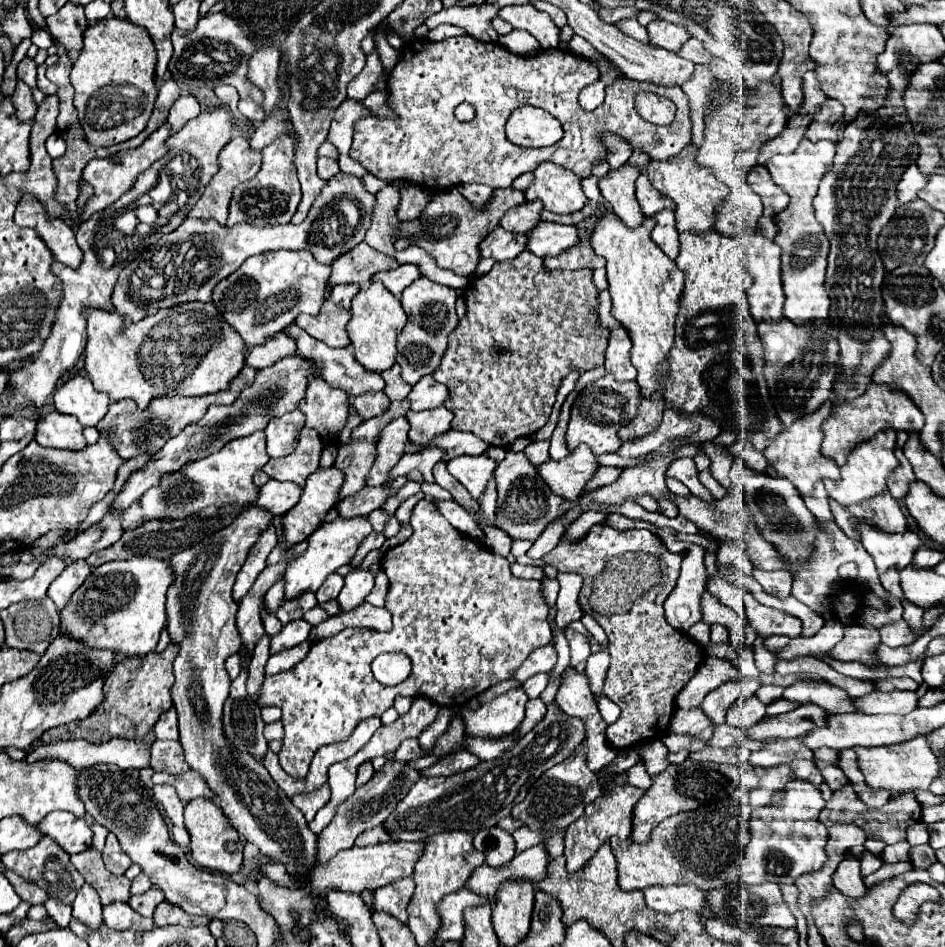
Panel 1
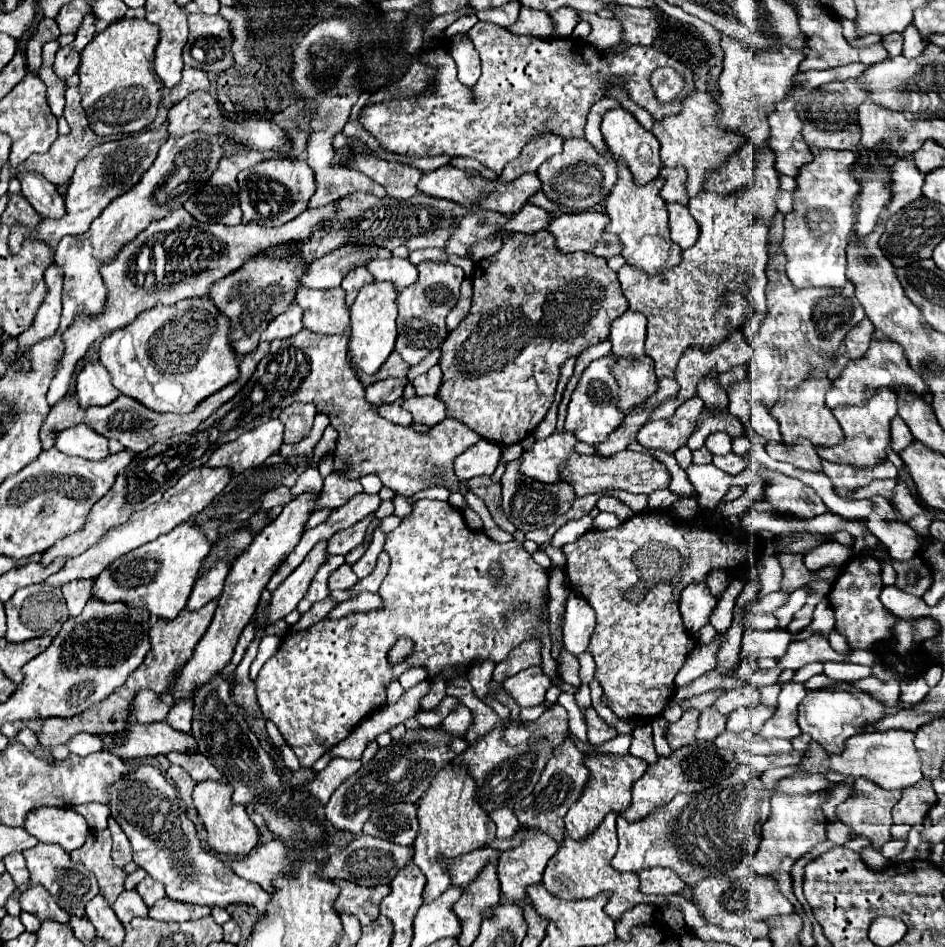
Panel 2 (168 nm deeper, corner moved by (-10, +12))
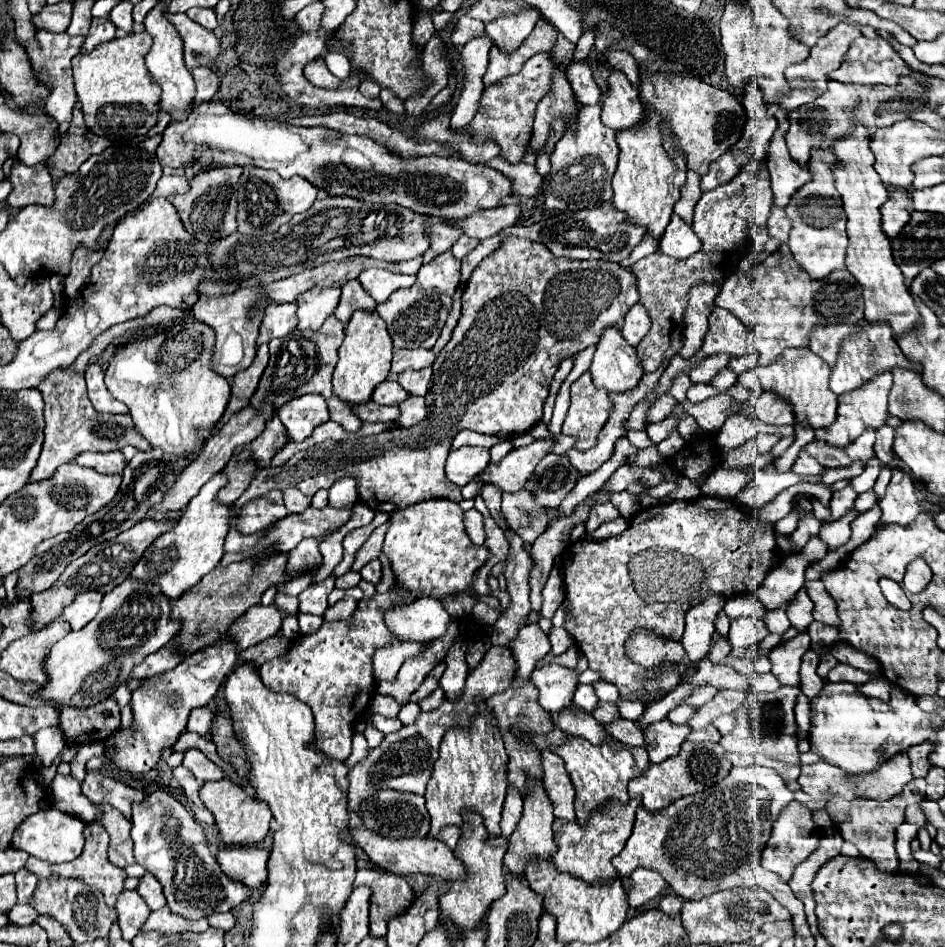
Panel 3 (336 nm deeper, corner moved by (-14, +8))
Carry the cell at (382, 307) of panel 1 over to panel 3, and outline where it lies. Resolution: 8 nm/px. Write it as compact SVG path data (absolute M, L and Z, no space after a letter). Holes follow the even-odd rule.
M354 312L346 324L346 338L338 350L338 364L332 376L334 394L350 404L366 404L372 398L374 388L384 382L390 374L392 362L392 338L388 338L384 322L376 318L376 312Z

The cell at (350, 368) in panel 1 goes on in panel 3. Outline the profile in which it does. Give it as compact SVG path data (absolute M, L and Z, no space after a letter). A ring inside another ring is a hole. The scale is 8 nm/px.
M424 348L396 350L394 352L394 360L392 360L392 372L390 372L390 376L394 378L396 374L400 374L400 370L406 370L406 368L420 370L420 368L432 366L434 360L436 360L436 354L432 350L424 350Z

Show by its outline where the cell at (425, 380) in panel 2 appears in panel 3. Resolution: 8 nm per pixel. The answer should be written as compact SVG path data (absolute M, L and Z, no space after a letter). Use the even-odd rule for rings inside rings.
M422 368L422 370L404 370L396 376L396 382L414 396L426 396L428 392L428 382L432 376L432 368Z

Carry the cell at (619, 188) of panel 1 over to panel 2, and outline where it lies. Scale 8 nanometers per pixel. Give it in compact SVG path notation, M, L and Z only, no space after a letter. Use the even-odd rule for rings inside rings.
M618 108L618 110L610 110L604 114L602 118L602 134L604 134L604 140L606 140L606 146L614 158L616 164L624 164L632 176L634 176L634 184L636 186L644 186L648 182L652 182L660 168L662 168L662 162L660 162L660 156L658 156L658 148L660 144L656 142L654 134L650 134L648 130L644 130L632 114L628 114L626 110Z

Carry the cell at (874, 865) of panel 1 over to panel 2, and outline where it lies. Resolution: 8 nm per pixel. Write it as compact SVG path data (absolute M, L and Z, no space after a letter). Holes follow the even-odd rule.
M890 840L890 842L886 842L886 844L880 848L880 854L882 854L884 858L894 858L902 848L904 848L904 842Z

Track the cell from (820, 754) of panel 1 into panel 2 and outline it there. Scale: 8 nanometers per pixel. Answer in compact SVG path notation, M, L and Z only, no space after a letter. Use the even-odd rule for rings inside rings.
M888 730L888 732L864 732L846 740L846 750L842 754L828 754L818 742L810 742L804 758L800 762L800 770L806 774L822 774L826 770L836 770L846 776L864 776L886 790L914 786L922 778L922 762L920 752L914 746L914 732L904 730Z

